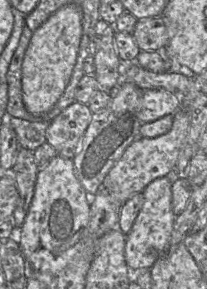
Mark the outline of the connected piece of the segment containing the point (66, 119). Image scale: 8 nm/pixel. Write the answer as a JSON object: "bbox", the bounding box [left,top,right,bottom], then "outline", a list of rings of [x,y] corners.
{"bbox":[46,102,92,159],"outline":[[[73,102],[50,122],[46,130],[47,143],[56,150],[58,155],[73,159],[81,149],[82,137],[91,121],[92,114],[87,104]]]}

